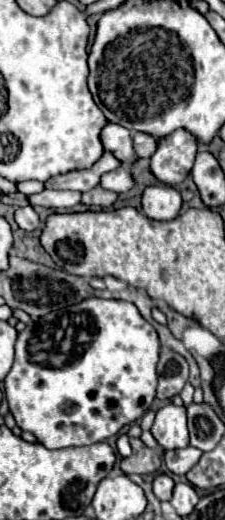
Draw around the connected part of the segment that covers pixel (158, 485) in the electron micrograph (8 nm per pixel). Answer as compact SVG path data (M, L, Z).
M161 473L161 475L155 475L155 479L153 479L153 493L161 499L161 501L169 501L171 499L171 487L173 487L175 483L173 483L173 479L169 477L169 475L165 475L165 473Z

